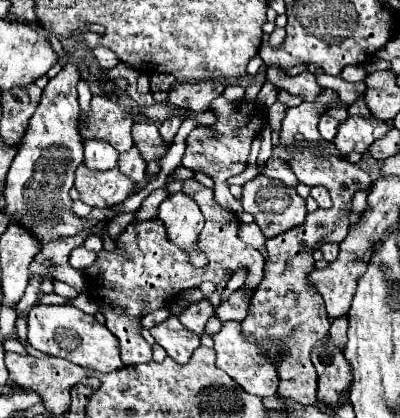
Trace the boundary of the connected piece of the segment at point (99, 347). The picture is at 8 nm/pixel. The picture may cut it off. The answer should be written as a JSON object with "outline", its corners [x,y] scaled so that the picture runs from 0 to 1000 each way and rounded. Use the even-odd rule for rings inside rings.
{"outline":[[[90,727],[70,751],[70,818],[110,847],[145,852],[245,890],[285,890],[310,876],[300,861],[295,809],[265,780],[245,775],[235,756],[220,756],[185,732]]]}

